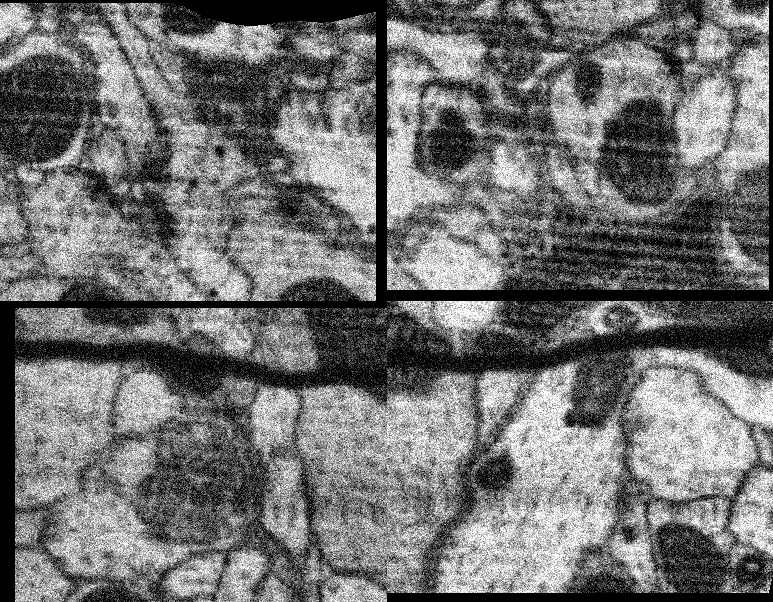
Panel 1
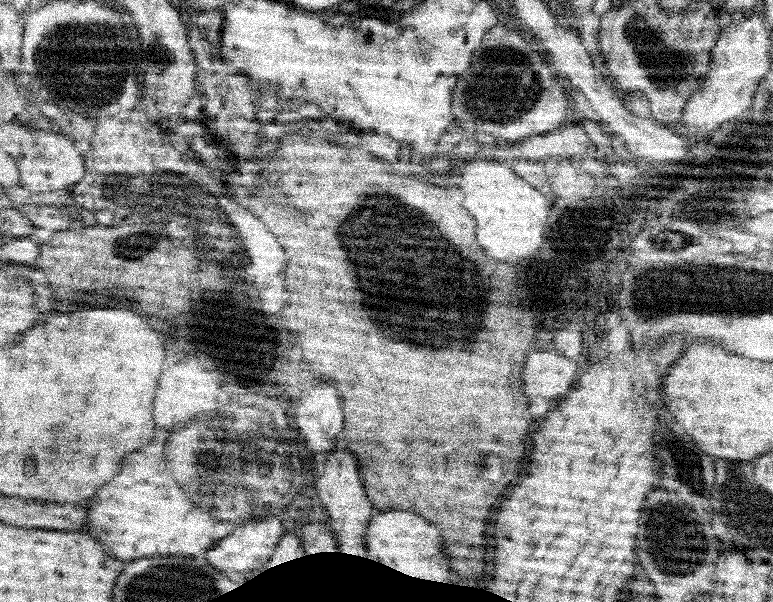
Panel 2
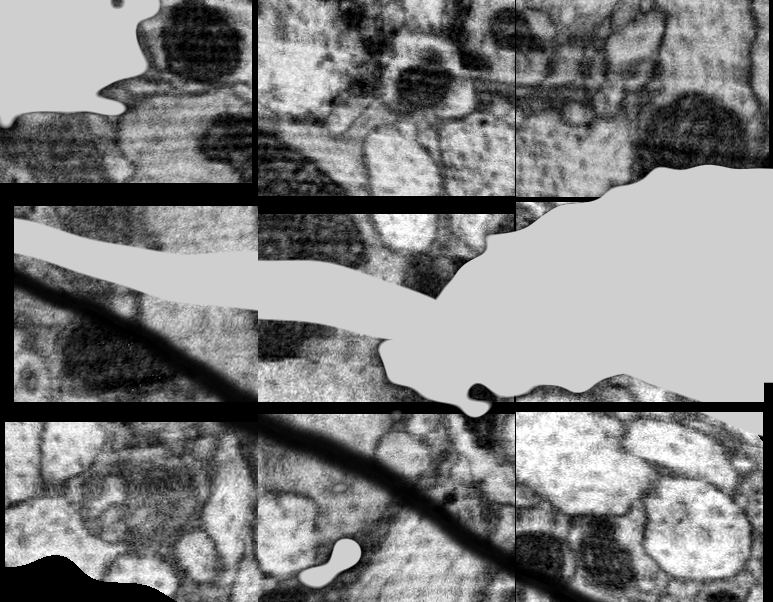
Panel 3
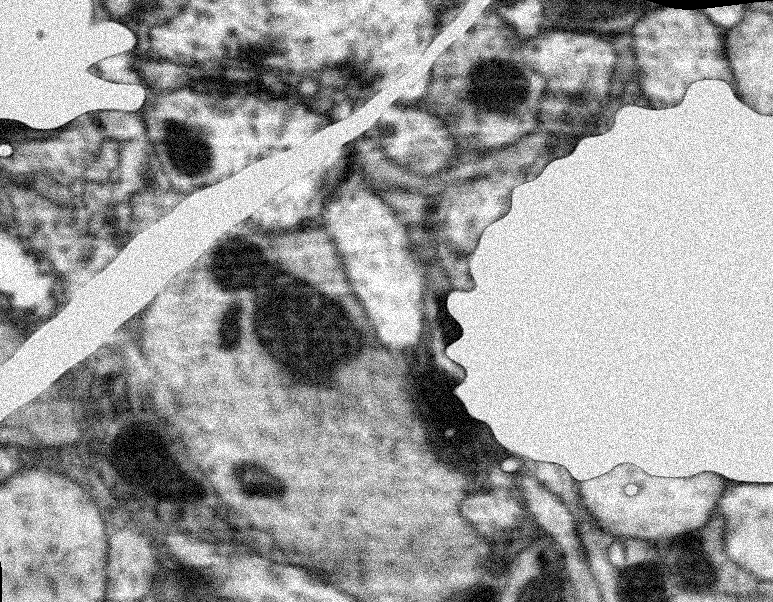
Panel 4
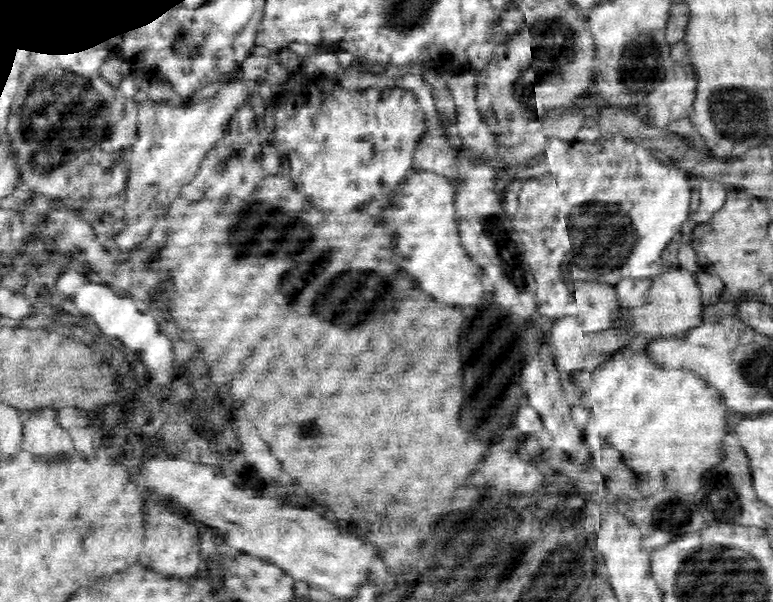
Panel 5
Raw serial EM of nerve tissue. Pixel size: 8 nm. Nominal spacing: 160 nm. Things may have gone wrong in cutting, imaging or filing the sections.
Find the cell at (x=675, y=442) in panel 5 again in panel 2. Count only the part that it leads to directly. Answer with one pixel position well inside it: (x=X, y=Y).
(x=738, y=408)

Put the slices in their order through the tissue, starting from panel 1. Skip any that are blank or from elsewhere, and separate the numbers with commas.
1, 2, 3, 4, 5

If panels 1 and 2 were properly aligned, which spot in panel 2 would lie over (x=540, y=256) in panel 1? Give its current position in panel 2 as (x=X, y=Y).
(x=601, y=182)

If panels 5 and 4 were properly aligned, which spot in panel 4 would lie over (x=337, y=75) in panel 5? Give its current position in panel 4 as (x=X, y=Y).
(x=252, y=95)

